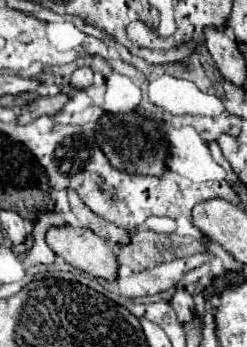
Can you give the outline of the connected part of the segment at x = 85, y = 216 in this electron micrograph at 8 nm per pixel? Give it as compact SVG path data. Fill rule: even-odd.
M68 189L68 201L74 205L74 213L78 215L80 223L86 225L88 229L92 229L96 235L100 235L102 239L108 239L108 241L114 241L114 243L128 243L128 233L120 227L116 227L114 223L102 219L100 215L96 215L94 211L90 211L86 205L82 205L84 201L78 197L78 193L74 189Z

